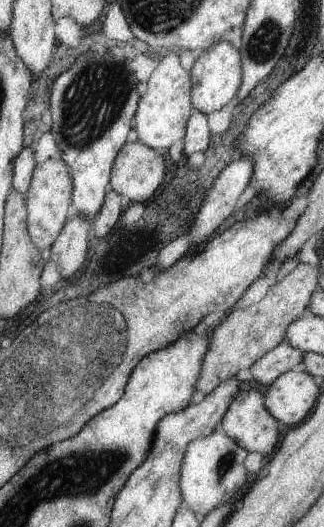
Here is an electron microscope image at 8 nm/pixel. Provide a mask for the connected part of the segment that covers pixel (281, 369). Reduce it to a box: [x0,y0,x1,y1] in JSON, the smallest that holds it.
[251,341,305,386]

